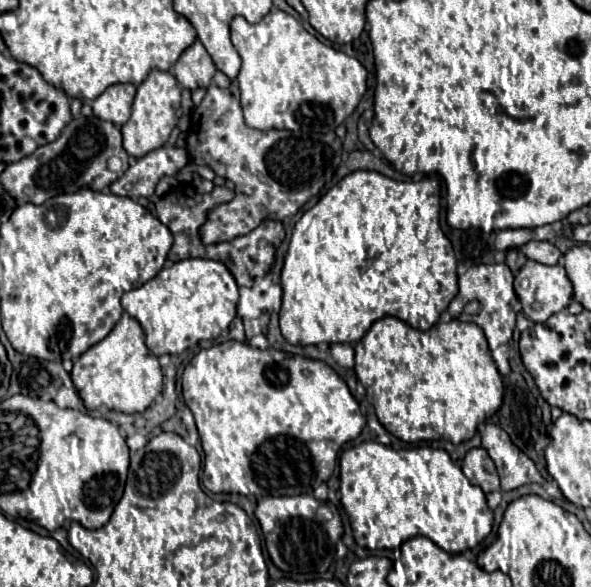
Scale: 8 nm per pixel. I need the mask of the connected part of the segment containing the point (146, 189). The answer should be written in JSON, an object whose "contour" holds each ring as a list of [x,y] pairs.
{"contour":[[[161,146],[161,148],[153,150],[153,152],[149,152],[147,156],[137,158],[133,162],[133,166],[129,166],[129,170],[111,184],[109,190],[117,196],[127,196],[127,198],[133,198],[133,200],[137,200],[139,196],[149,198],[155,192],[155,186],[157,186],[157,182],[163,176],[177,176],[179,170],[183,170],[187,164],[189,164],[189,154],[187,154],[185,148],[179,148],[179,146]]]}

